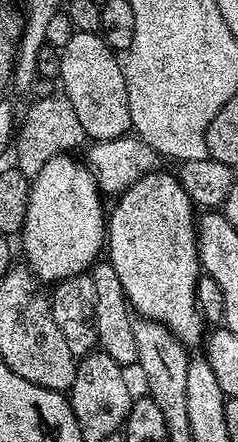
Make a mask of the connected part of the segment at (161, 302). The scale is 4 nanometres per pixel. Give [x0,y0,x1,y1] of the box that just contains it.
[108,170,204,346]

